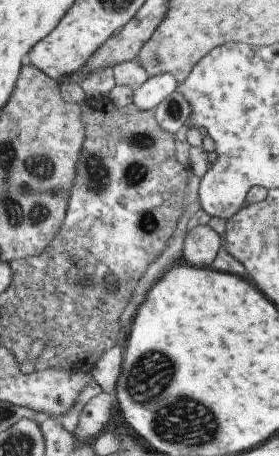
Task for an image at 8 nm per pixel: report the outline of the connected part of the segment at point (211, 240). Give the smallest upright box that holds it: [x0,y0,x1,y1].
[180,225,220,268]

